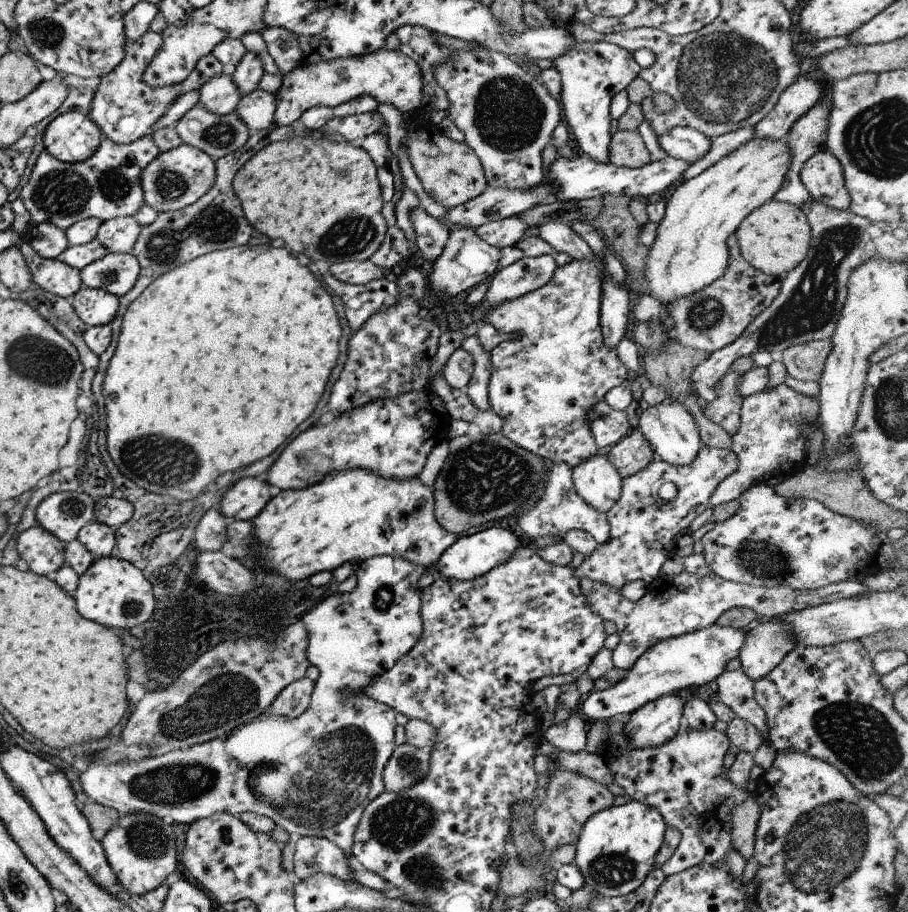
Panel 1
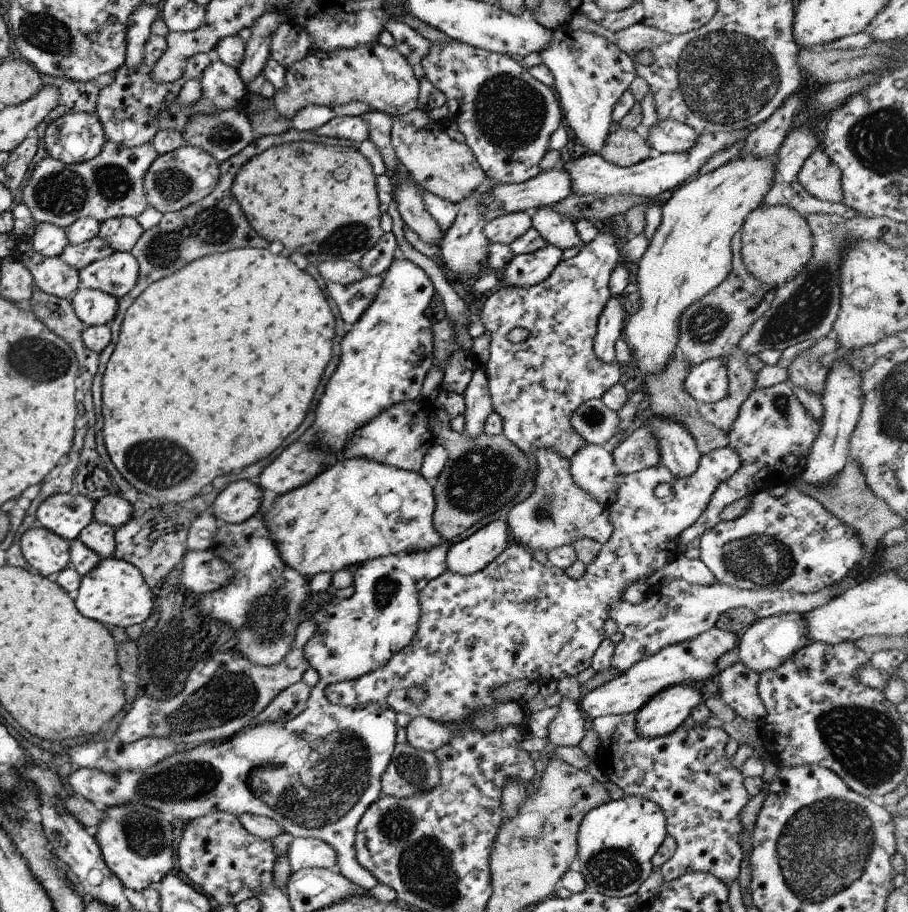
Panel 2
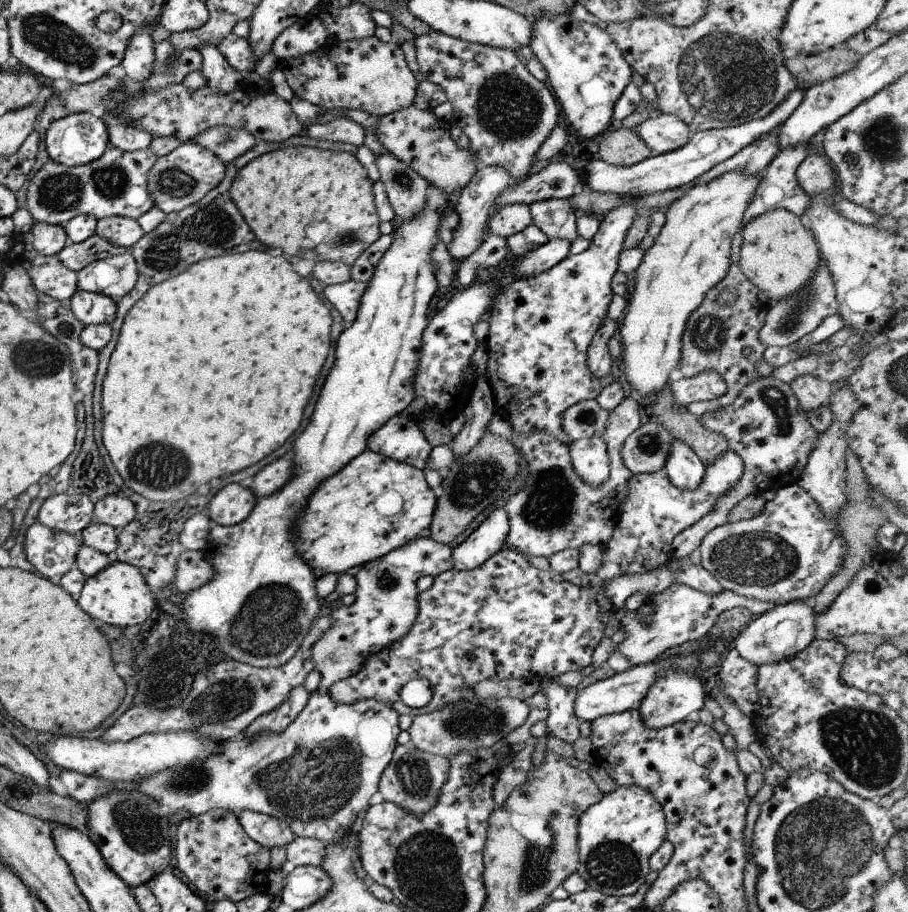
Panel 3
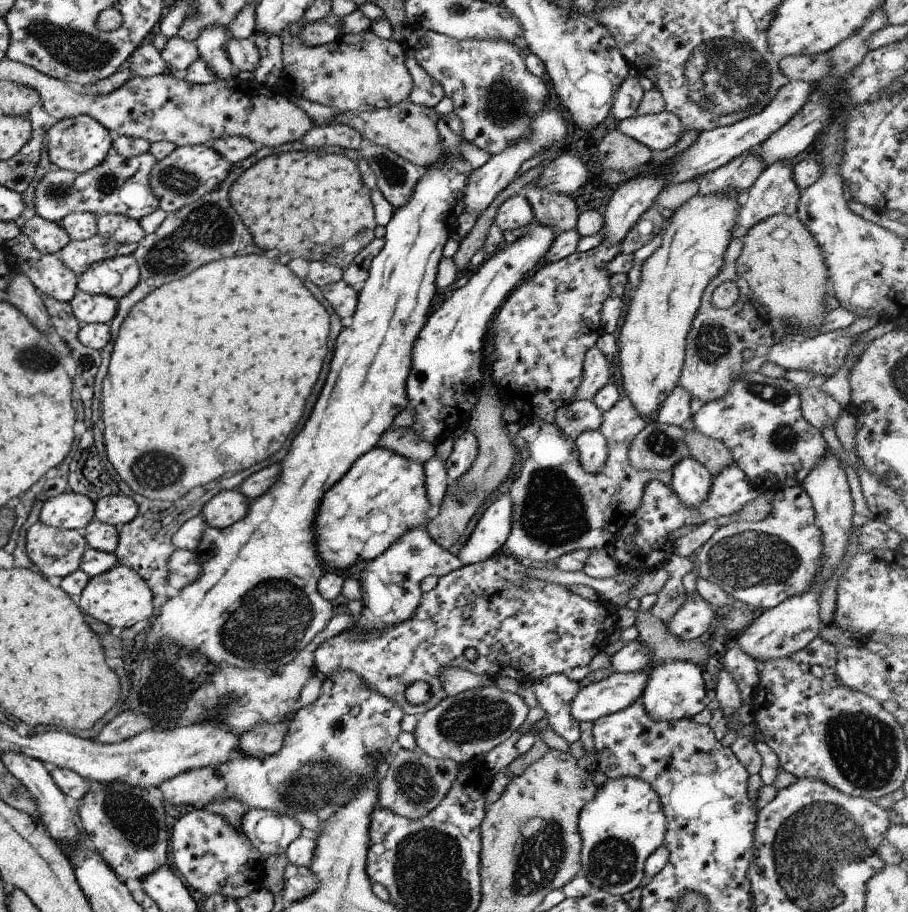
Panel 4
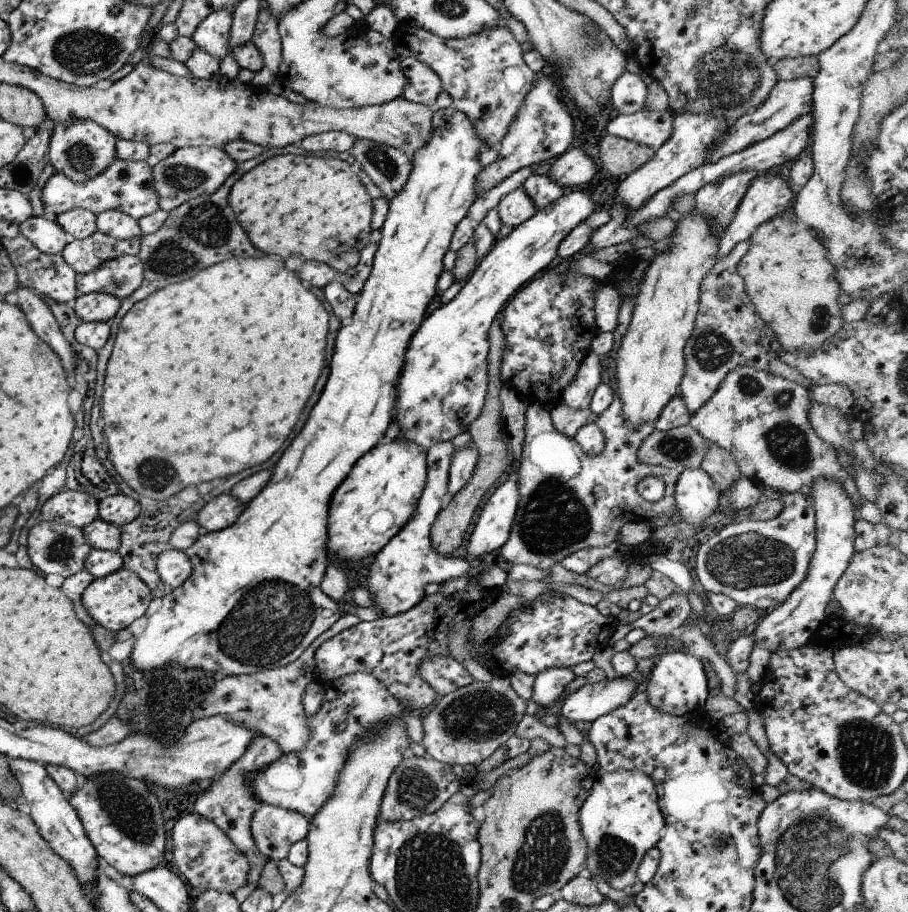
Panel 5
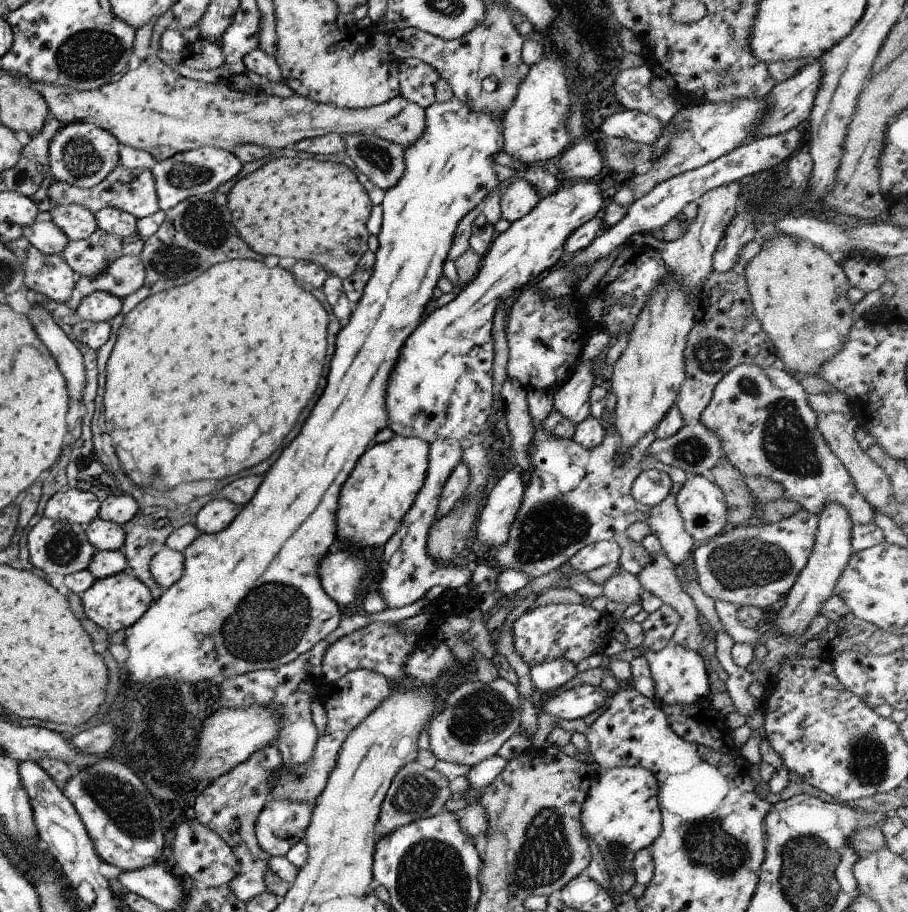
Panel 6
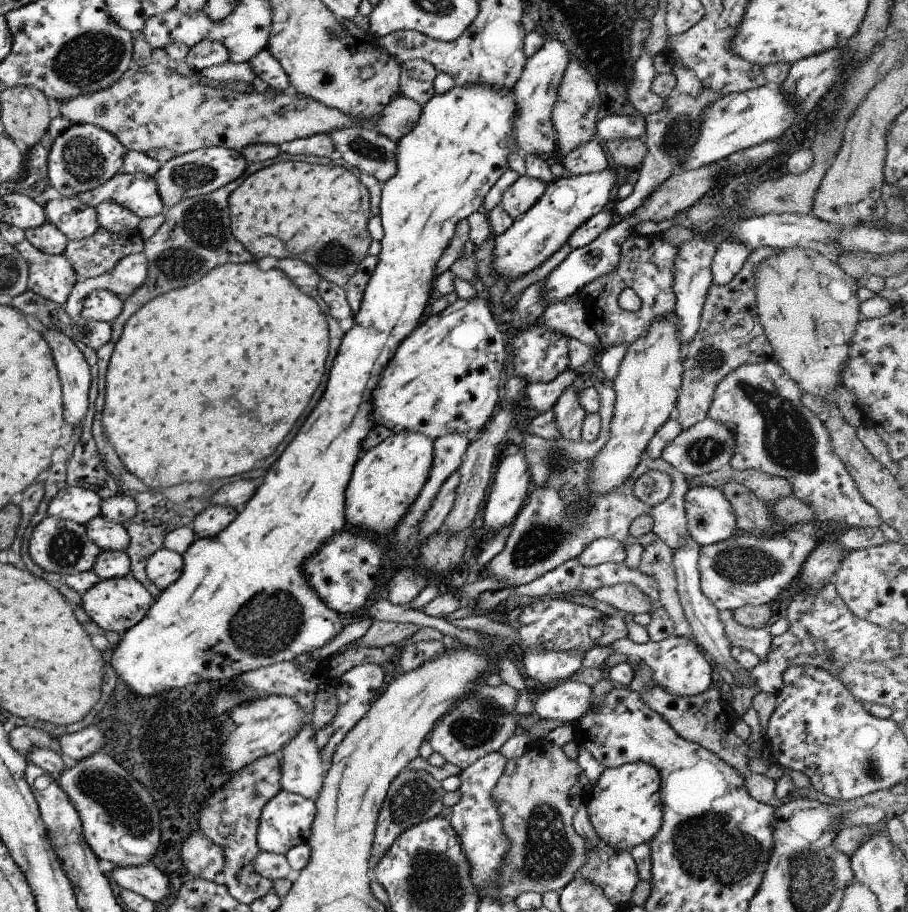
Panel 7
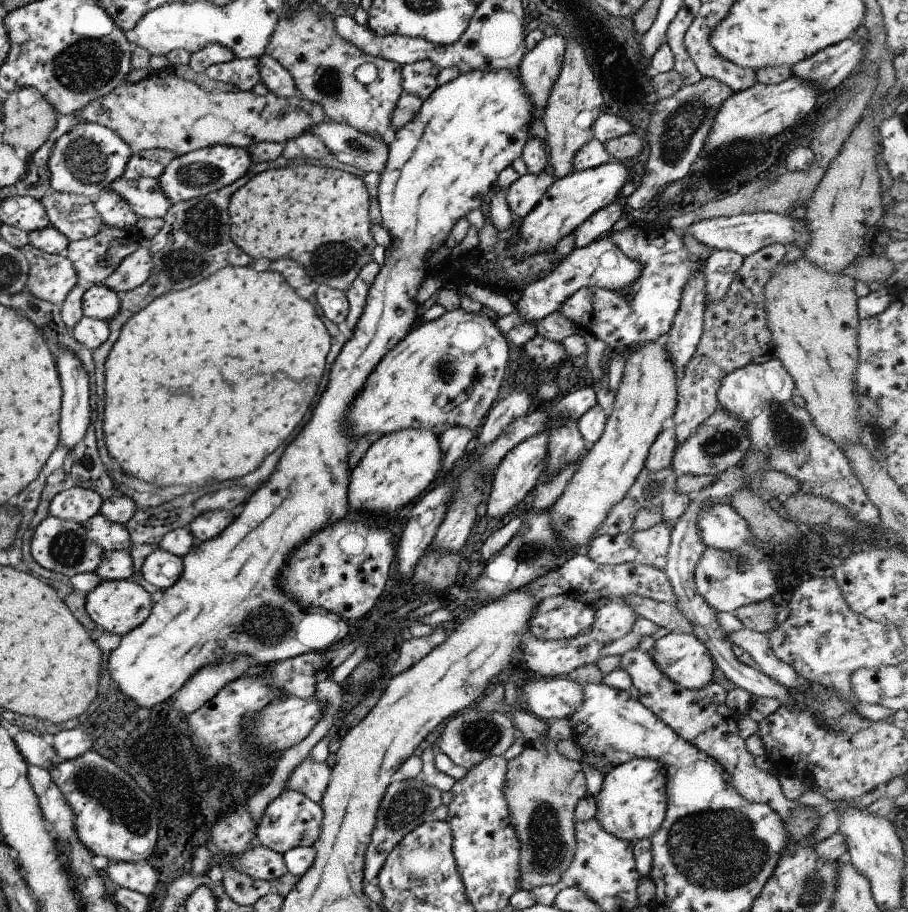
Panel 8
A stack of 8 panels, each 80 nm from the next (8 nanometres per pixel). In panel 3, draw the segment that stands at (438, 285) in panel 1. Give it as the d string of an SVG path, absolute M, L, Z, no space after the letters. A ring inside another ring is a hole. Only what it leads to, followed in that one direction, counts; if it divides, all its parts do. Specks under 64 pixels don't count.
M497 164L493 166L478 166L477 172L471 176L471 180L461 188L460 195L455 202L455 213L458 217L457 226L451 232L451 242L447 246L447 254L451 256L455 263L459 263L473 254L481 243L488 237L485 230L487 222L487 212L495 198L510 185L511 176Z

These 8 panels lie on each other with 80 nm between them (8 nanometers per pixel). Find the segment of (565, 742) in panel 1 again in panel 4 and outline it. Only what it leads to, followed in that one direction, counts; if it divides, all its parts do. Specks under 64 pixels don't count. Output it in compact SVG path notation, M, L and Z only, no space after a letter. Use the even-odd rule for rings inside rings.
M565 673L541 676L532 683L530 690L537 706L545 712L542 725L568 744L578 741L578 722L569 716L569 700L580 690L578 684L569 680Z

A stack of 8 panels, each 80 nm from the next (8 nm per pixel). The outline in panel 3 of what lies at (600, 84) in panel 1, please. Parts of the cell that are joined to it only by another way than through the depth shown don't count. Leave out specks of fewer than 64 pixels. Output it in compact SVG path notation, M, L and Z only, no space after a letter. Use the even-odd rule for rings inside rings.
M542 13L535 16L531 26L529 49L543 65L554 100L561 106L564 118L581 138L589 140L603 134L612 119L617 98L631 79L631 68L621 57L621 52L602 25L576 22L570 14L549 17Z

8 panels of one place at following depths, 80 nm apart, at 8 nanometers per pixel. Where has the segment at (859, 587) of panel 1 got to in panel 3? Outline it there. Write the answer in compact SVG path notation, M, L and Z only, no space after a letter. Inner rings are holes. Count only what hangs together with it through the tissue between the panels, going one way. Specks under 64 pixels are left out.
M672 583L653 596L651 601L653 614L649 616L649 624L643 622L637 616L636 611L627 610L625 607L613 611L613 617L618 619L619 629L625 632L625 638L623 638L623 642L615 645L615 650L606 661L607 666L615 673L621 673L633 668L633 666L641 666L641 664L656 661L675 649L695 645L713 631L715 620L729 609L743 608L750 614L760 616L767 610L773 610L775 606L776 604L773 602L757 602L757 600L743 598L743 596L737 596L737 594L723 589L719 594L709 596L709 594L703 594L703 592L693 590L689 586Z

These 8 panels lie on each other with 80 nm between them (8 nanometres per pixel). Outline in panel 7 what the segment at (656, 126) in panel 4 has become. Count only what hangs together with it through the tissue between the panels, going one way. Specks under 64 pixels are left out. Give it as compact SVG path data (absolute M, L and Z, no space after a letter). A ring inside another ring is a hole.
M600 116L594 127L594 137L601 143L621 138L642 138L645 120L642 116Z

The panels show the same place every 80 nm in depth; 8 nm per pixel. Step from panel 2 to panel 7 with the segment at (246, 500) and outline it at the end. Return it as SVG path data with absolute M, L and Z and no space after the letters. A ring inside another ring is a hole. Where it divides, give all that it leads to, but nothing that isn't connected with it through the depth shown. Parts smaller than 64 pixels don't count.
M212 504L207 506L193 518L191 530L195 534L195 539L209 538L221 532L233 518L235 510L229 506L219 506Z

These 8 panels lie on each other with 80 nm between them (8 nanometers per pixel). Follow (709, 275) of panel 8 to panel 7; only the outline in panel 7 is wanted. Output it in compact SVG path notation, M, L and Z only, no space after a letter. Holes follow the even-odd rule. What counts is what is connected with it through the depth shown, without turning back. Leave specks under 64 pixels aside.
M718 242L710 263L711 284L725 286L747 260L748 250L739 242Z

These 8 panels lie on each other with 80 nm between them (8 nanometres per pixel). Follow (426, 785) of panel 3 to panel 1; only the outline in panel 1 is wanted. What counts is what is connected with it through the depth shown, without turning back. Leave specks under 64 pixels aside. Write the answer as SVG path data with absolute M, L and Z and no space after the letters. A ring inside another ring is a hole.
M407 743L396 746L382 770L385 791L397 792L421 780L429 768L427 748L416 749Z

